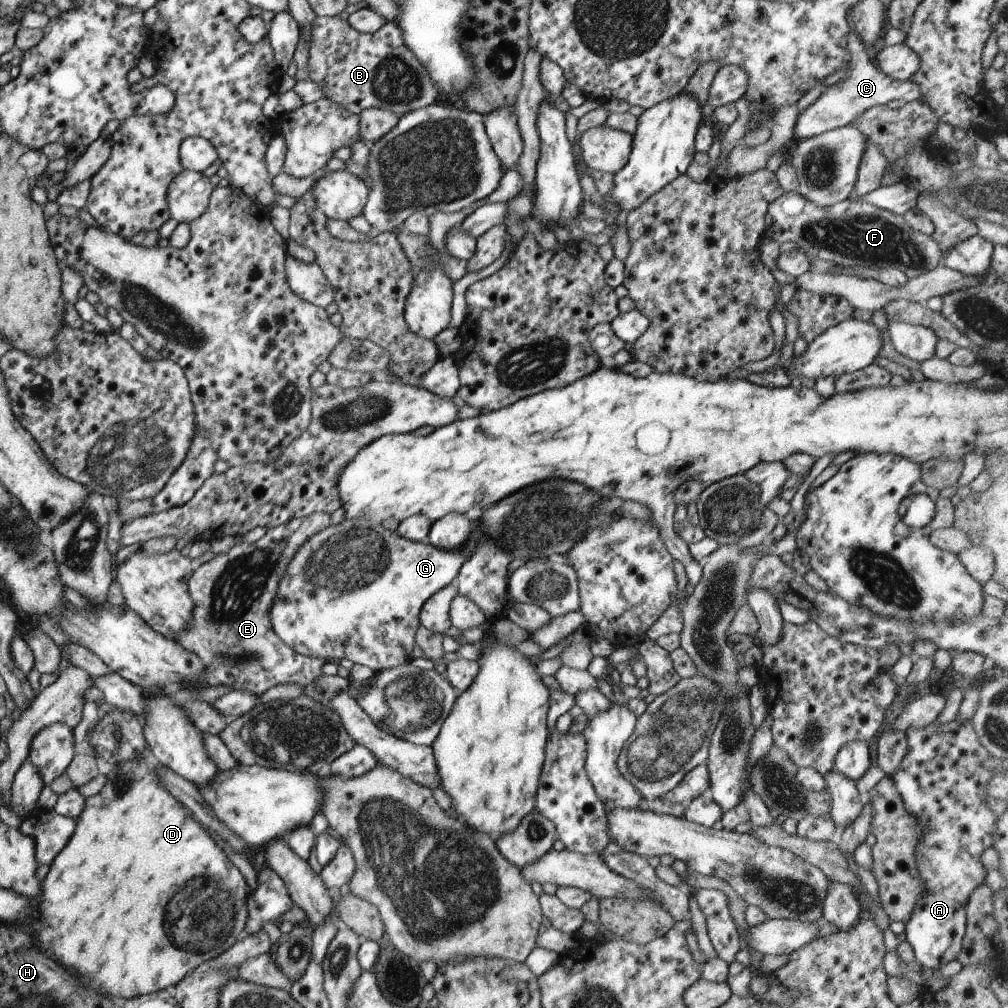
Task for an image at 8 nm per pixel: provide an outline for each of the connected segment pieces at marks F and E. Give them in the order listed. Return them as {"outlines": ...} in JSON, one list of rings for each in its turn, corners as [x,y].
{"outlines":[[[[797,191],[784,193],[768,205],[764,215],[764,236],[777,243],[793,242],[809,258],[827,260],[836,266],[849,268],[888,267],[903,269],[907,278],[916,277],[919,271],[931,270],[941,261],[941,253],[930,236],[913,231],[901,215],[881,210],[865,202],[845,201],[829,207],[819,207],[805,200]]],[[[314,513],[267,529],[256,542],[241,541],[192,572],[186,583],[187,595],[192,601],[192,622],[185,631],[171,636],[171,640],[186,652],[191,652],[204,670],[198,686],[181,683],[180,688],[227,686],[259,696],[280,684],[305,687],[311,682],[319,682],[321,668],[329,660],[307,657],[288,648],[272,632],[269,610],[280,579],[295,552],[309,538],[328,528],[329,515]]]]}

